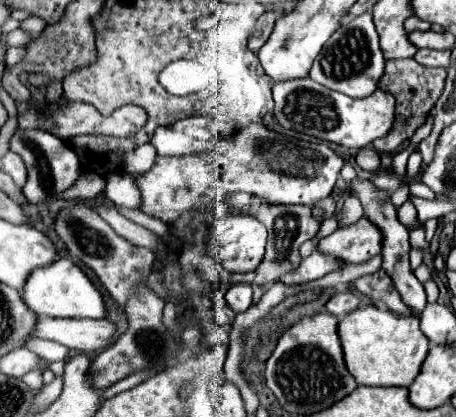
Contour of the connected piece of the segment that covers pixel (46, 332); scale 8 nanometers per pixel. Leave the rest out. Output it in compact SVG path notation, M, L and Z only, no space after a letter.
M37 318L35 336L59 342L77 352L95 352L107 346L115 324L93 318Z

